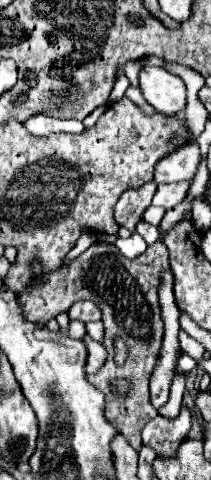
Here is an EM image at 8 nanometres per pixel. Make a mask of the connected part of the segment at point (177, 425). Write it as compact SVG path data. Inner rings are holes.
M186 406L180 408L176 418L156 416L142 430L142 444L148 444L156 450L158 458L174 458L178 454L178 446L186 440L190 428L190 412Z

